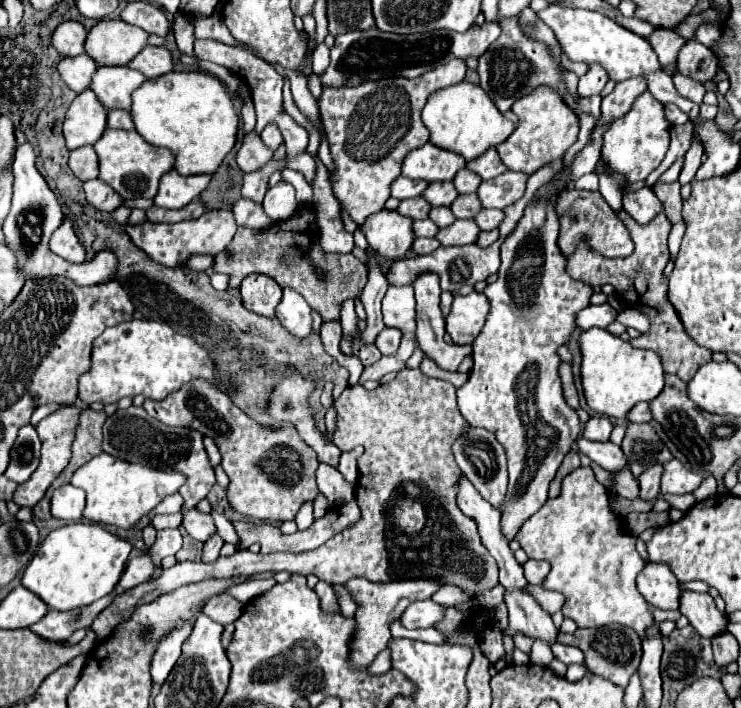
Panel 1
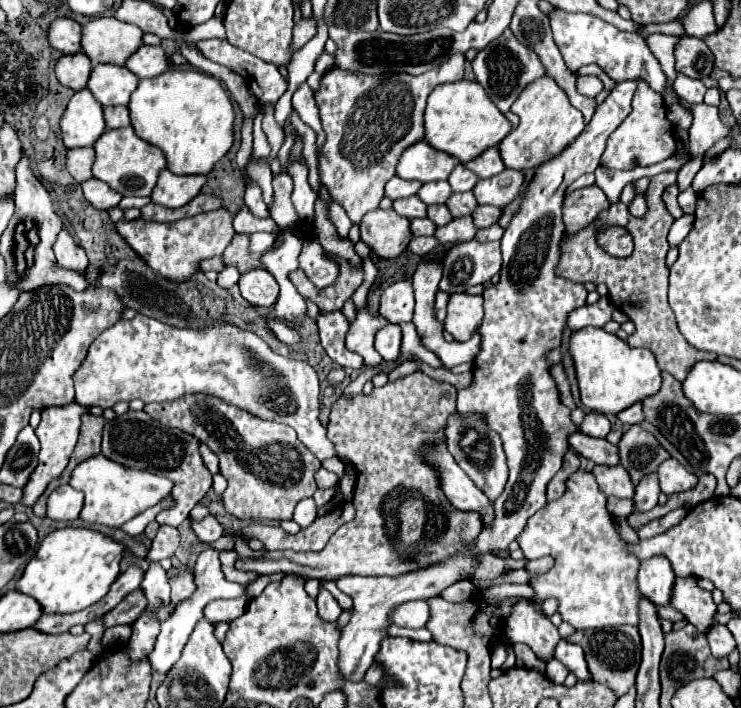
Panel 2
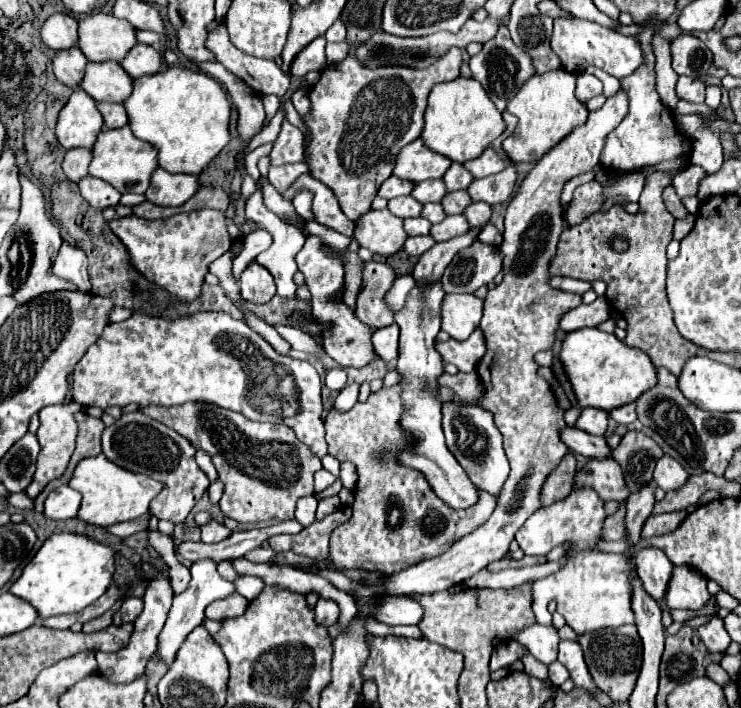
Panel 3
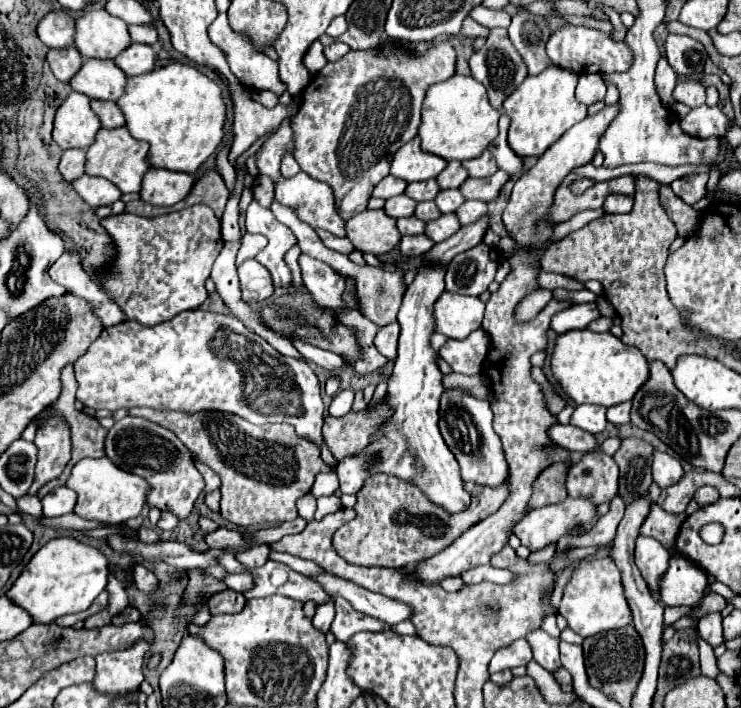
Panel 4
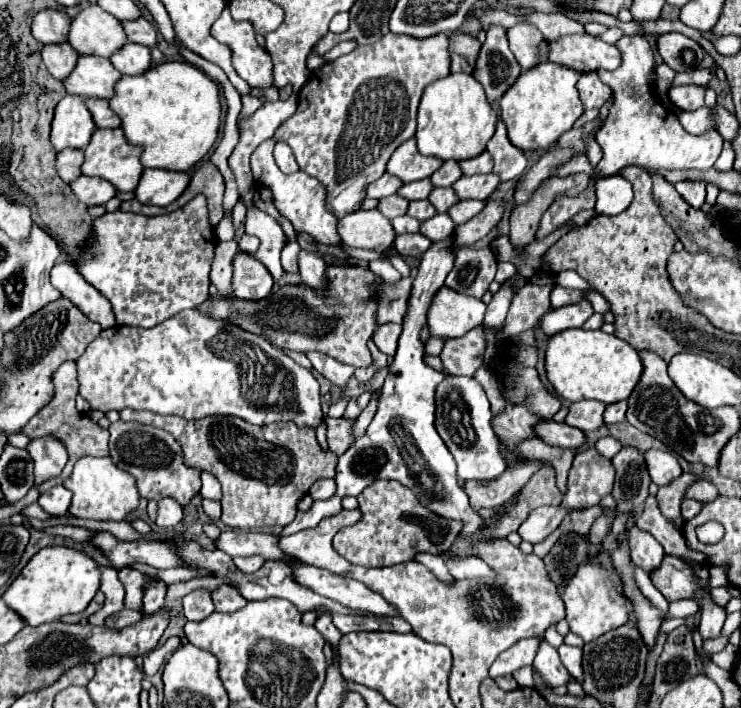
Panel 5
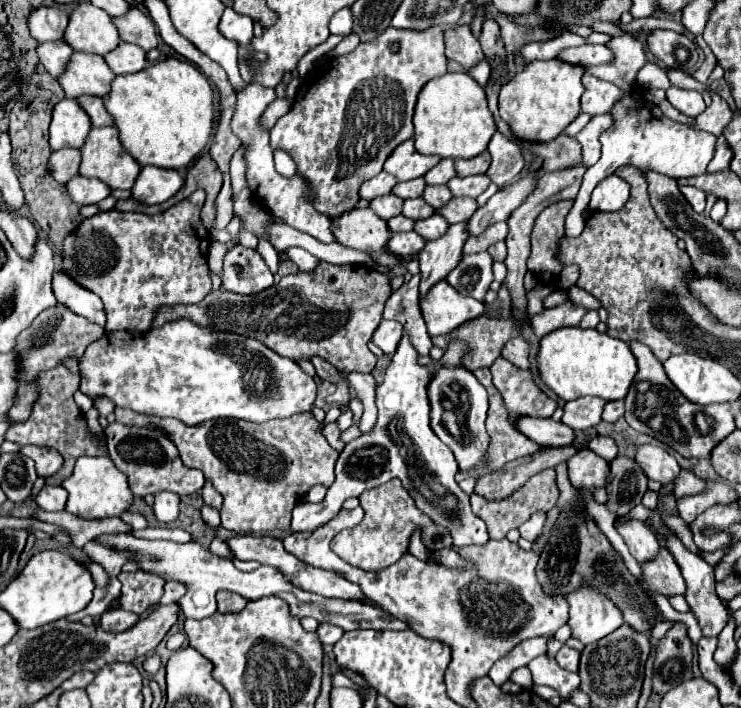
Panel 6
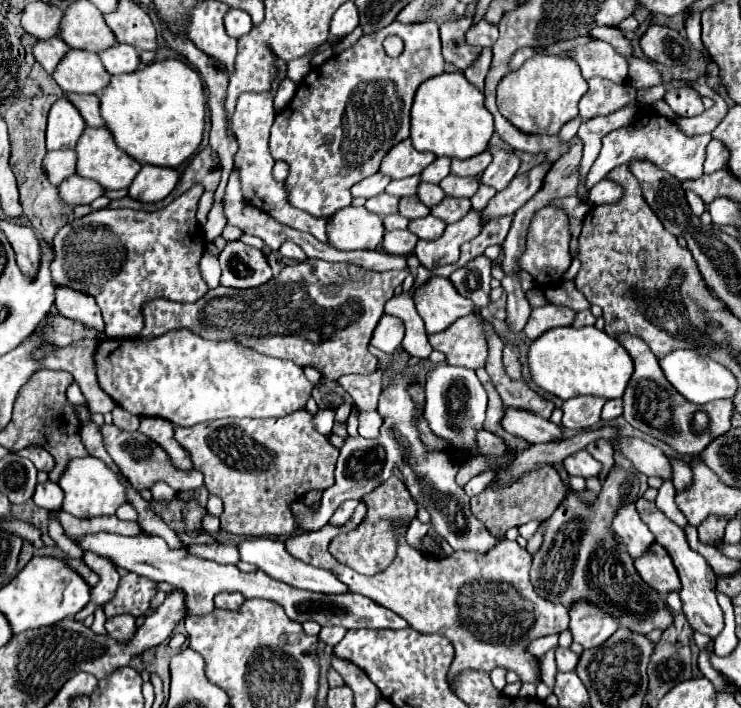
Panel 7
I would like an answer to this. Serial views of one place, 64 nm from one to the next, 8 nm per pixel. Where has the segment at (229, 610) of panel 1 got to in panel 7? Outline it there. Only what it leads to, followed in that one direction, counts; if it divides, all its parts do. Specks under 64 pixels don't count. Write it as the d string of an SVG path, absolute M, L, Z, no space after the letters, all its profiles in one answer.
M220 592L214 598L216 608L226 608L226 610L238 610L244 604L244 596L238 592Z

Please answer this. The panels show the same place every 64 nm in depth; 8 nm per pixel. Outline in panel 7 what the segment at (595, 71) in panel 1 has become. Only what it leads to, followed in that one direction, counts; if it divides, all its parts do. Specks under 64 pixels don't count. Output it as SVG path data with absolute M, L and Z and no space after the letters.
M590 78L588 92L580 100L580 116L584 120L612 114L626 104L636 100L636 90L632 86L614 84L604 78Z

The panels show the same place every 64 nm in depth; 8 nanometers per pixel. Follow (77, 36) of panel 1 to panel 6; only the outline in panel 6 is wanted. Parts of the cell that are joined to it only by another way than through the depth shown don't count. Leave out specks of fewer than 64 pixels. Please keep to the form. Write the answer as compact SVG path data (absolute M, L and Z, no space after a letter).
M36 8L28 18L30 34L38 42L50 42L64 38L68 26L68 12L60 8Z

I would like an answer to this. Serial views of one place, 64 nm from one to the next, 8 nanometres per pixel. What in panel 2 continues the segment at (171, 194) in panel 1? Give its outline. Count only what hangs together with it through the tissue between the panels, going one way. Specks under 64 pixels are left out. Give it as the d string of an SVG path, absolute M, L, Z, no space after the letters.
M164 170L152 192L152 202L166 208L180 208L198 196L204 184L206 176L176 176L170 170Z

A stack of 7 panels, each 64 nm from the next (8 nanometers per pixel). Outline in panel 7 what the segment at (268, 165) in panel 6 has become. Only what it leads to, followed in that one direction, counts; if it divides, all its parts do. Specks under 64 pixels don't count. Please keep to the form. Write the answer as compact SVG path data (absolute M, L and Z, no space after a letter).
M272 90L268 92L244 92L238 96L236 102L236 110L230 118L230 128L240 144L236 158L234 158L234 168L240 172L240 182L242 182L242 192L246 196L246 200L250 204L254 204L256 208L268 212L272 218L276 218L278 222L300 230L300 232L310 232L312 236L316 236L318 240L326 242L326 220L324 218L316 218L304 210L292 208L292 204L288 202L288 190L284 186L284 182L276 182L272 176L272 154L268 150L268 134L270 134L270 126L274 120L274 104L272 104Z

